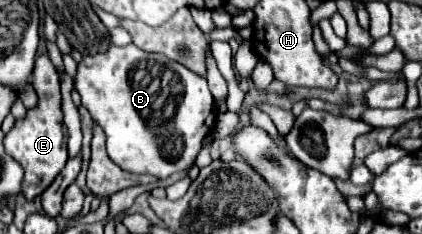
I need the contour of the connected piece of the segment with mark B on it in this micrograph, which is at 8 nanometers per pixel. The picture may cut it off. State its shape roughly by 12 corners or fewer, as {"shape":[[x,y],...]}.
{"shape":[[133,43],[83,55],[75,89],[129,173],[195,163],[205,77]]}

